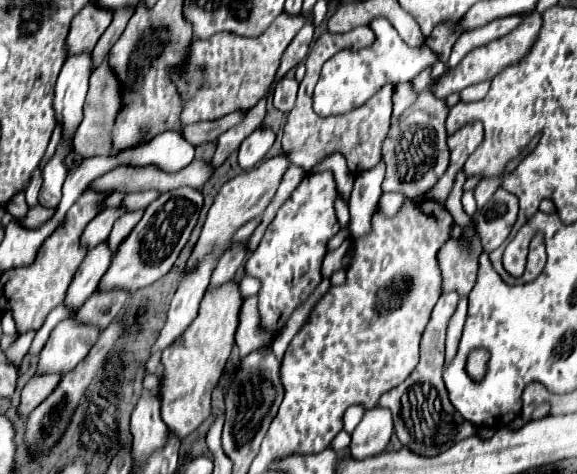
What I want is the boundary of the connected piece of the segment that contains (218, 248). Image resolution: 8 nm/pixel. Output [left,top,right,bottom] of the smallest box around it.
[187,155,289,269]

